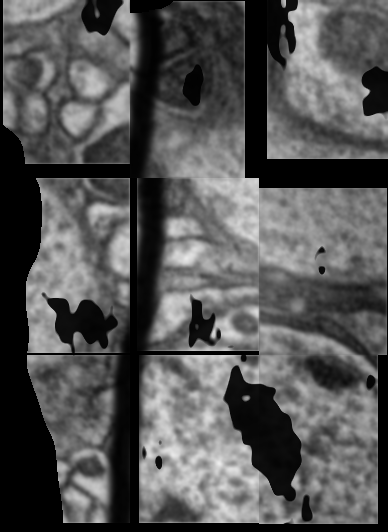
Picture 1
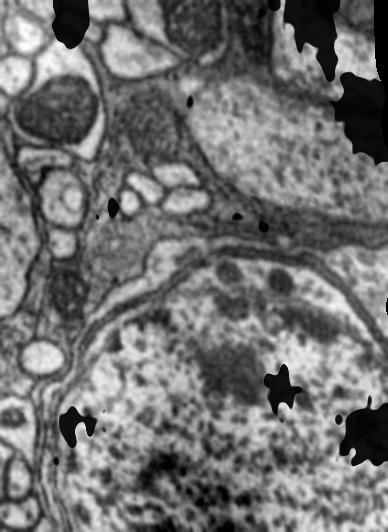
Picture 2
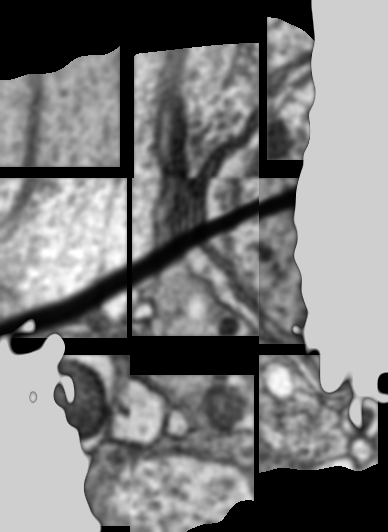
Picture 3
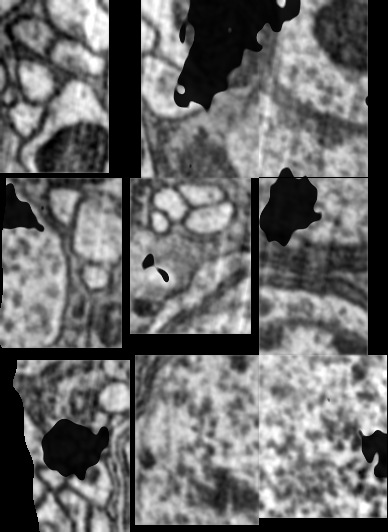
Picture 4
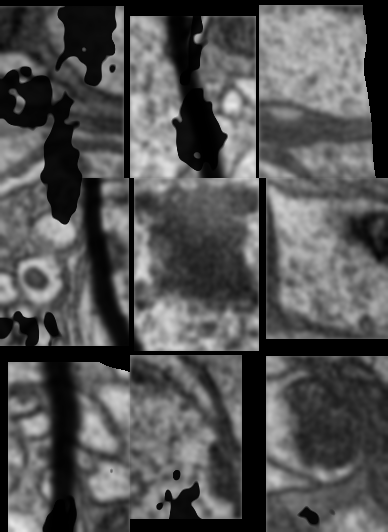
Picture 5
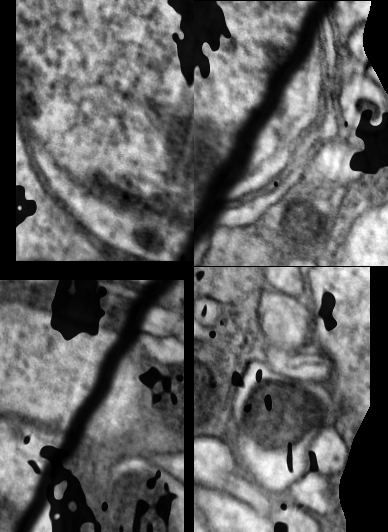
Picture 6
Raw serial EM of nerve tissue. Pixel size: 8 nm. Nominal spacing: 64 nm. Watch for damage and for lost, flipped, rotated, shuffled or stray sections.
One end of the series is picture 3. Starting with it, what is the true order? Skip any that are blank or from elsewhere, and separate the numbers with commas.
3, 4, 1, 2, 6, 5

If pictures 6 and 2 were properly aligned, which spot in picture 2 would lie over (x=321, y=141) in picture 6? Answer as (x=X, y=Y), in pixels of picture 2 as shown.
(x=55, y=381)

